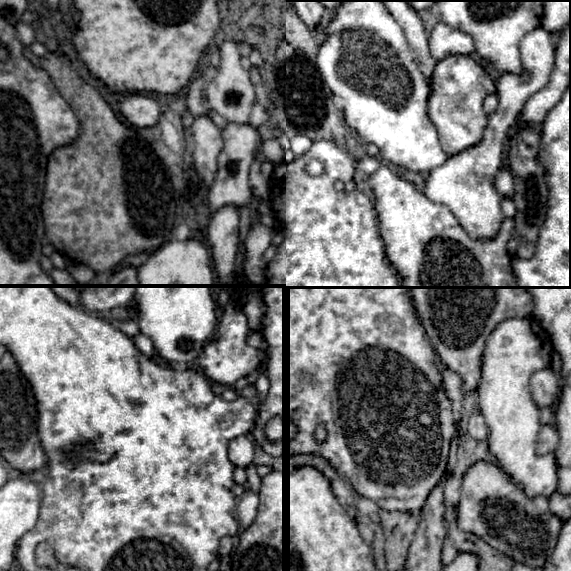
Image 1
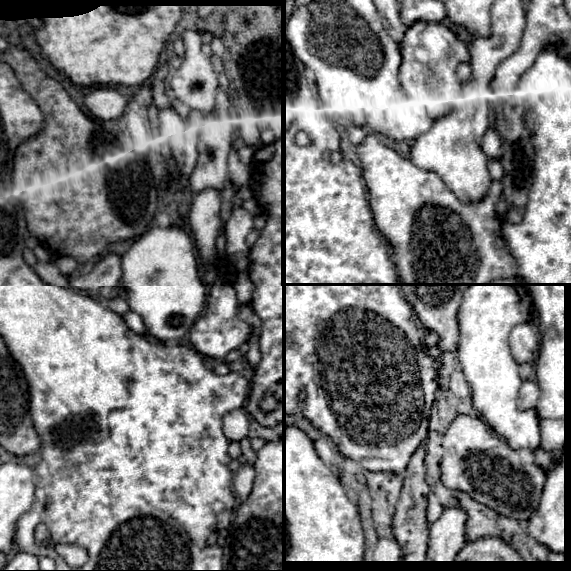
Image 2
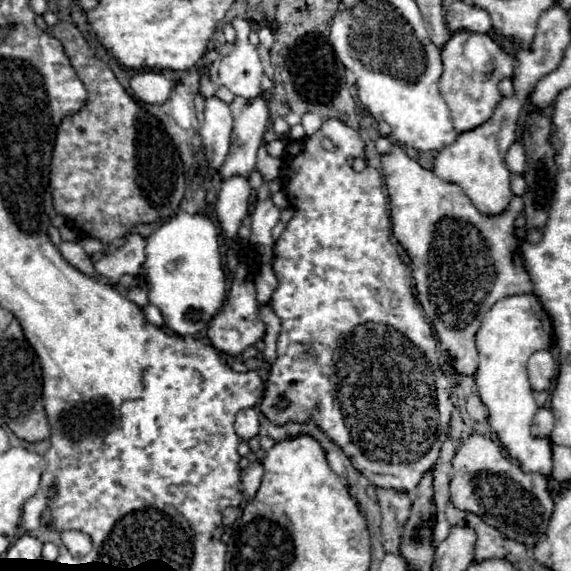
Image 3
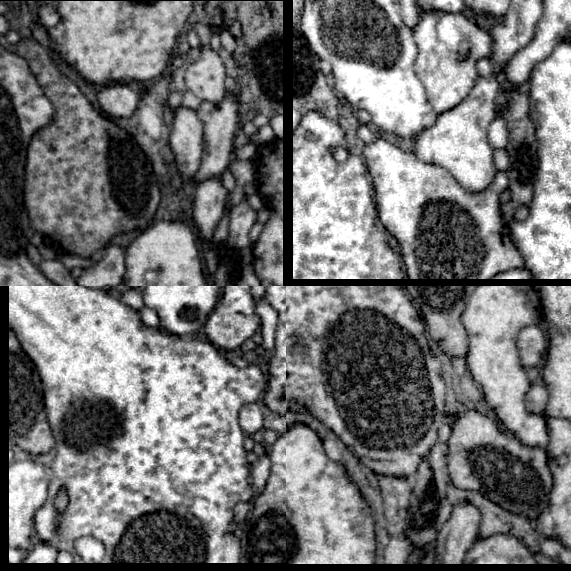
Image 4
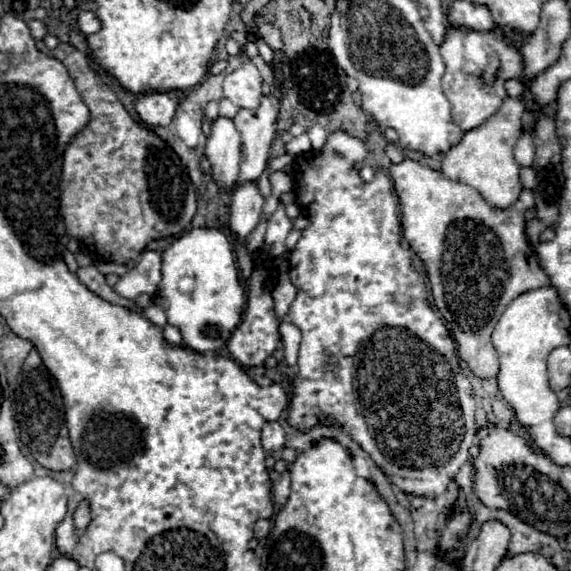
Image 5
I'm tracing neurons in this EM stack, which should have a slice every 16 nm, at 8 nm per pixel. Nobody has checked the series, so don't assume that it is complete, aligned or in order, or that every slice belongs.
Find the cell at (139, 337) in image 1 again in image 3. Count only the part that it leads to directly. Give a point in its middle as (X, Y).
(153, 315)

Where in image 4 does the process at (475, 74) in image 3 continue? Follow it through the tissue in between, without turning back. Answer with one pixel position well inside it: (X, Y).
(448, 82)

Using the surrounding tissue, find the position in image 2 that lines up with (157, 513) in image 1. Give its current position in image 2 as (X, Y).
(153, 491)

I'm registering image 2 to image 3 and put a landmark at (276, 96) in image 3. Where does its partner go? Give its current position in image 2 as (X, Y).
(231, 106)

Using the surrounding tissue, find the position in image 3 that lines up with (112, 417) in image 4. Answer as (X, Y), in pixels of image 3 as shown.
(108, 412)

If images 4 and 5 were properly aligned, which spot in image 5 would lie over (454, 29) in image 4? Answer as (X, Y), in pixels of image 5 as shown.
(482, 47)

